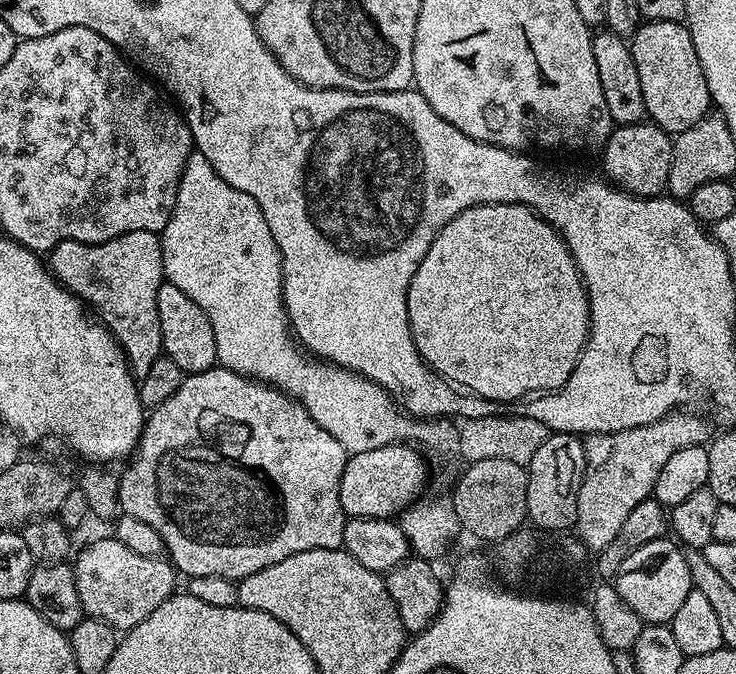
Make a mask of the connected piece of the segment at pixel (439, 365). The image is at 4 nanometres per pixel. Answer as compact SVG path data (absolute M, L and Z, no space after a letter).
M479 204L458 213L436 235L430 250L426 250L426 258L422 258L418 270L414 270L414 278L408 287L408 321L418 354L442 379L471 392L473 396L481 396L497 406L503 406L511 400L520 402L533 394L554 392L567 385L574 366L584 355L592 327L592 312L588 308L588 289L580 277L576 259L554 226L547 224L533 208L527 208L525 204Z

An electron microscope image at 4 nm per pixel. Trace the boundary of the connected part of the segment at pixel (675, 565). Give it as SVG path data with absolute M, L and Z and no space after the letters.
M665 538L646 542L646 546L638 546L638 550L634 550L634 554L630 554L626 562L622 562L614 587L622 602L626 602L626 606L630 606L630 610L634 610L634 614L638 614L638 618L645 624L671 622L674 614L678 614L686 594L694 591L690 566L684 553L685 549L679 543Z

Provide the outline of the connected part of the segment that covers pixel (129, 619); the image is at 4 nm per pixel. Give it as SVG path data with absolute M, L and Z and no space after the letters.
M114 538L96 540L79 552L74 556L78 598L82 598L84 611L91 619L106 622L114 629L138 626L177 591L178 573L167 559L142 558L142 554L134 554Z

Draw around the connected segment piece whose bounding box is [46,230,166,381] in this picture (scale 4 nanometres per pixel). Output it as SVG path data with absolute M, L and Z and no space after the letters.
M134 230L101 244L67 240L52 248L46 263L58 283L87 305L118 341L137 381L146 378L164 347L158 322L158 290L166 281L159 235Z

